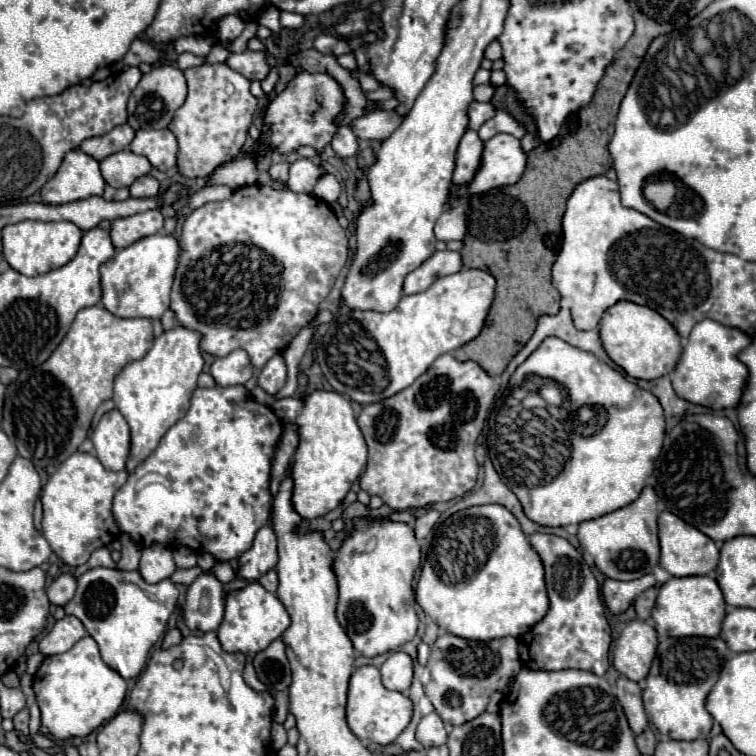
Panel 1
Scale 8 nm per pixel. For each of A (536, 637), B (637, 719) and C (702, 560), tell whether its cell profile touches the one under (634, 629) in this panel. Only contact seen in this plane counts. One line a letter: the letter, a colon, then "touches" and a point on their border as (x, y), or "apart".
A: touches (609, 652)
B: touches (629, 678)
C: apart

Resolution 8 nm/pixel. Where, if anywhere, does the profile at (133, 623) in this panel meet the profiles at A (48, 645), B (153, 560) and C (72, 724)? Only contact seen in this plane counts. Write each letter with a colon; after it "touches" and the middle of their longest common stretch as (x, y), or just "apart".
A: touches (79, 620)
B: touches (150, 582)
C: touches (103, 659)

